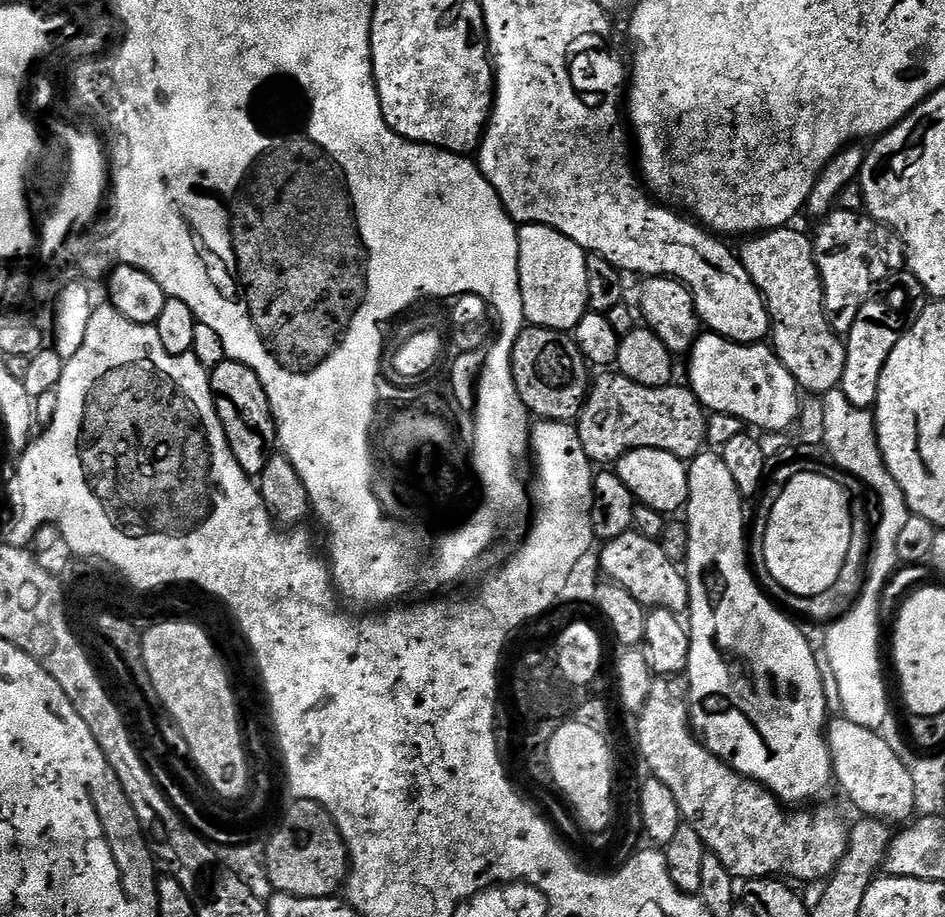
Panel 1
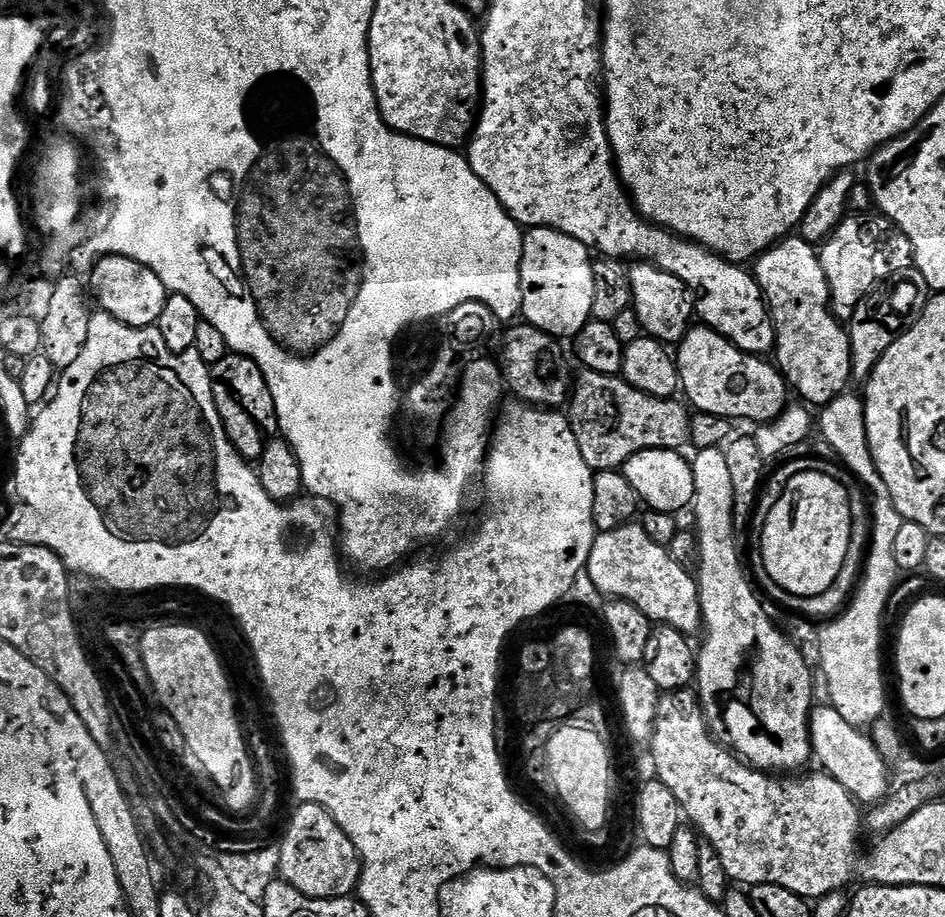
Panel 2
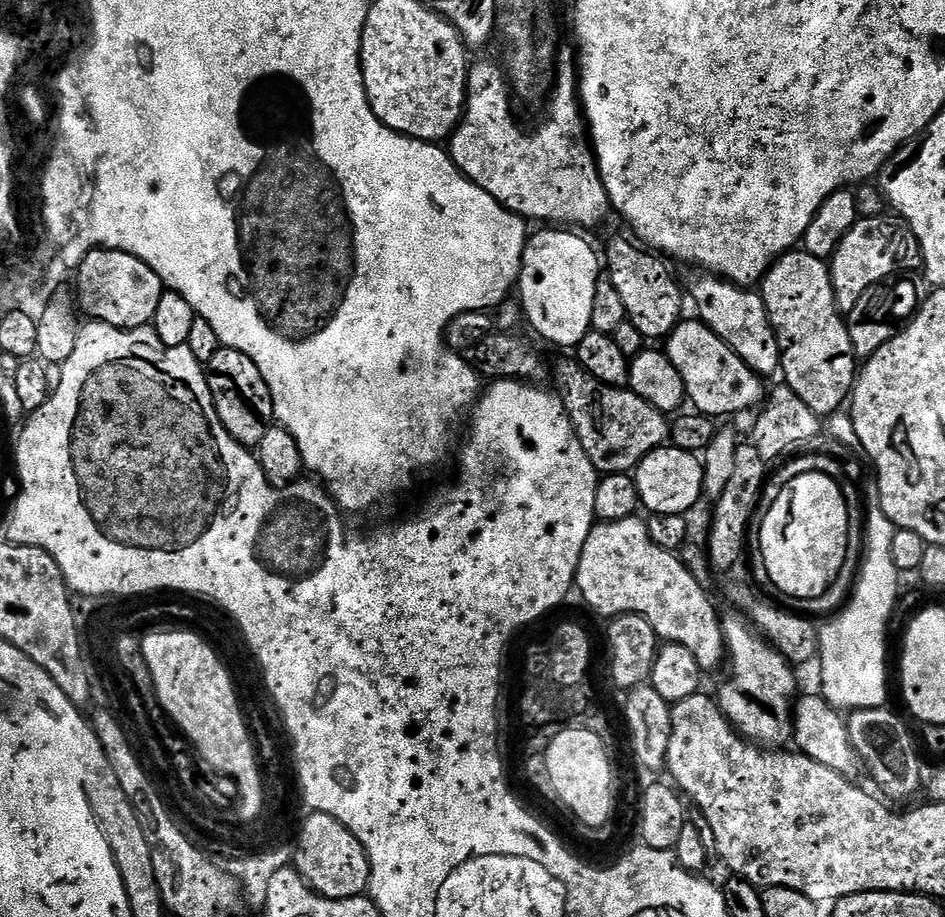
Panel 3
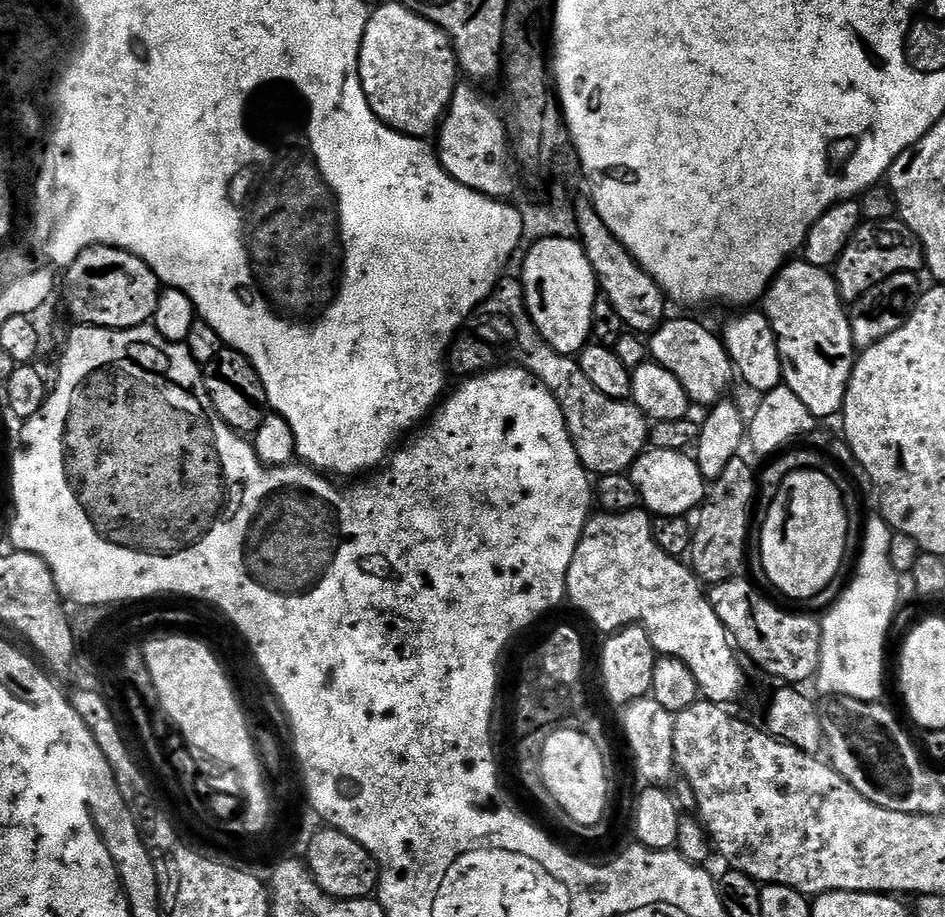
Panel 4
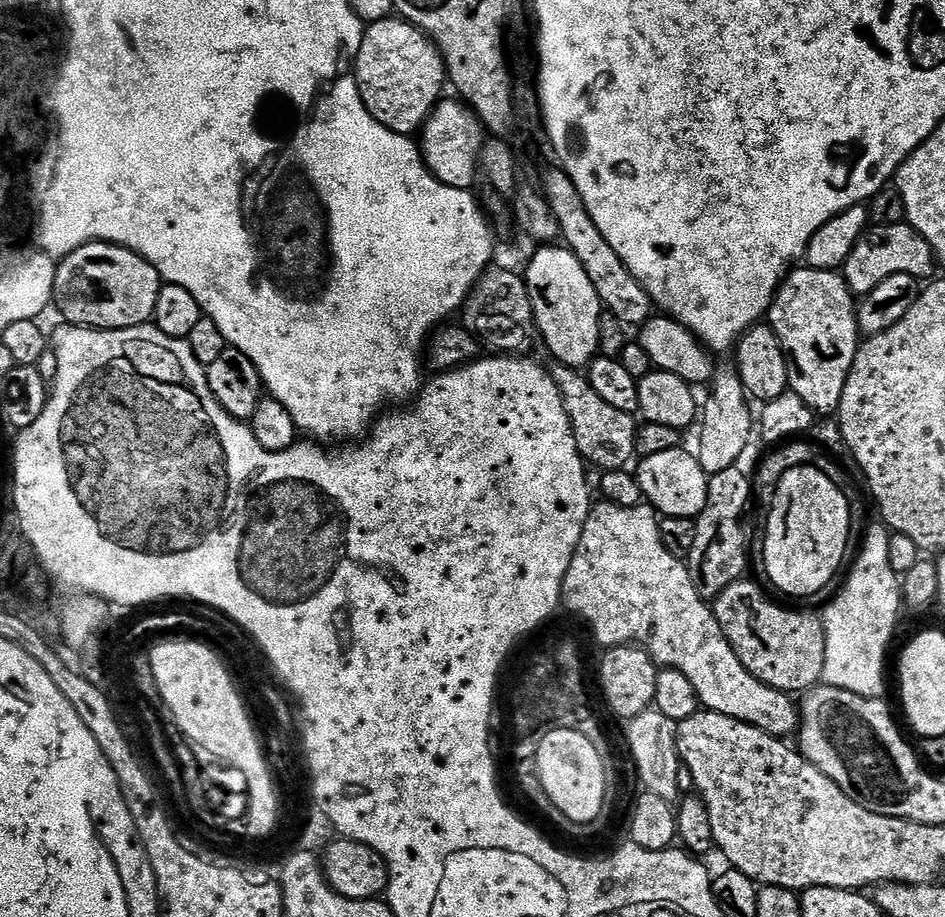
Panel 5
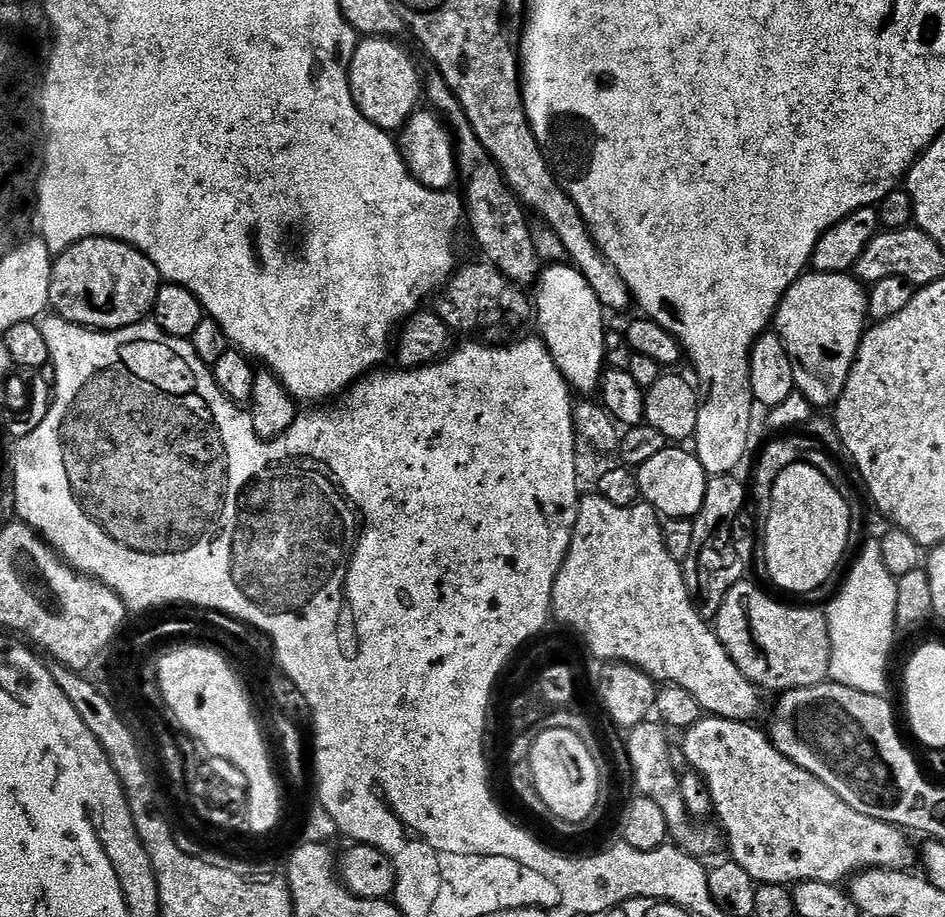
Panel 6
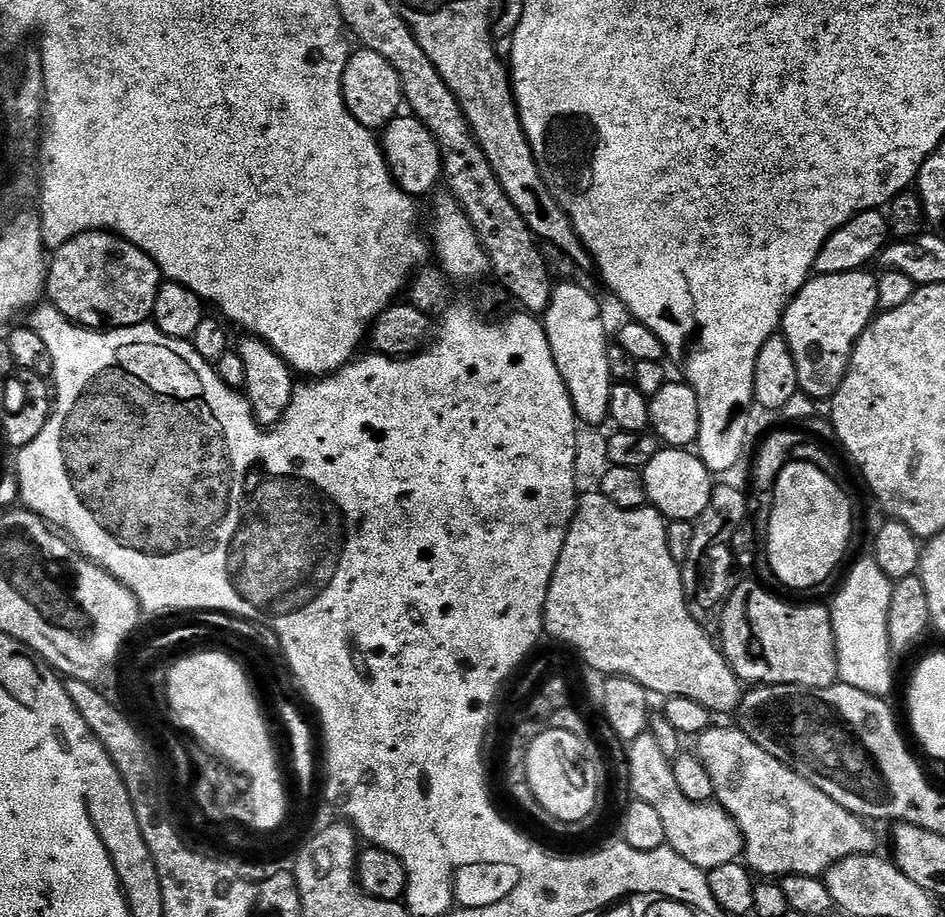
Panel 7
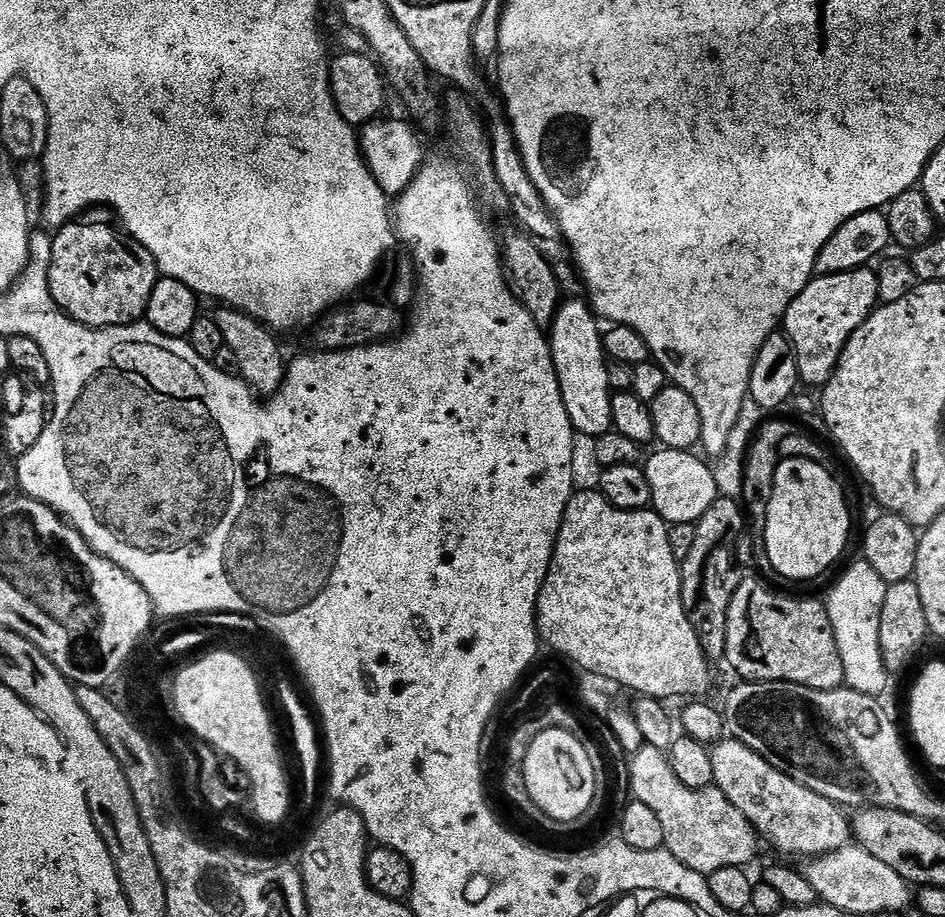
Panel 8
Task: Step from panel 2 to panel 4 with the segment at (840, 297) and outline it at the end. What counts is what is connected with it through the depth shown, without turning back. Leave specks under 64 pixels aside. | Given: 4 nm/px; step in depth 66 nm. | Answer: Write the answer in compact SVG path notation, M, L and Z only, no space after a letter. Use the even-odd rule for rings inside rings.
M893 218L876 223L861 223L850 238L846 250L842 250L837 258L834 275L841 298L845 302L851 302L866 294L866 290L878 282L899 272L919 273L925 264L924 248L920 245L920 240L905 226L903 220Z

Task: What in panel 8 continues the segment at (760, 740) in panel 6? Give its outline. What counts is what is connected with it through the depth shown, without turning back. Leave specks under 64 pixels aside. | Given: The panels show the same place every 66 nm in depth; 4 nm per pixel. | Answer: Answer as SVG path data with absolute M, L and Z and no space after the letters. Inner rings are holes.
M725 738L719 744L711 745L712 761L714 762L714 778L716 779L715 787L722 790L722 794L726 794L726 798L730 798L730 802L734 802L734 806L738 806L738 810L742 810L742 814L746 814L746 818L756 829L761 837L768 839L768 844L772 848L777 848L784 856L804 856L803 858L811 858L814 856L825 856L834 850L838 850L842 846L846 846L852 839L852 826L849 817L846 815L845 809L839 804L835 804L830 798L822 798L822 794L814 794L814 790L810 790L802 782L794 782L794 778L790 778L782 770L774 770L774 766L770 766L770 762L766 762L766 758L762 758L762 754L754 754L754 750L750 750L750 746L746 746L742 742L731 738Z

